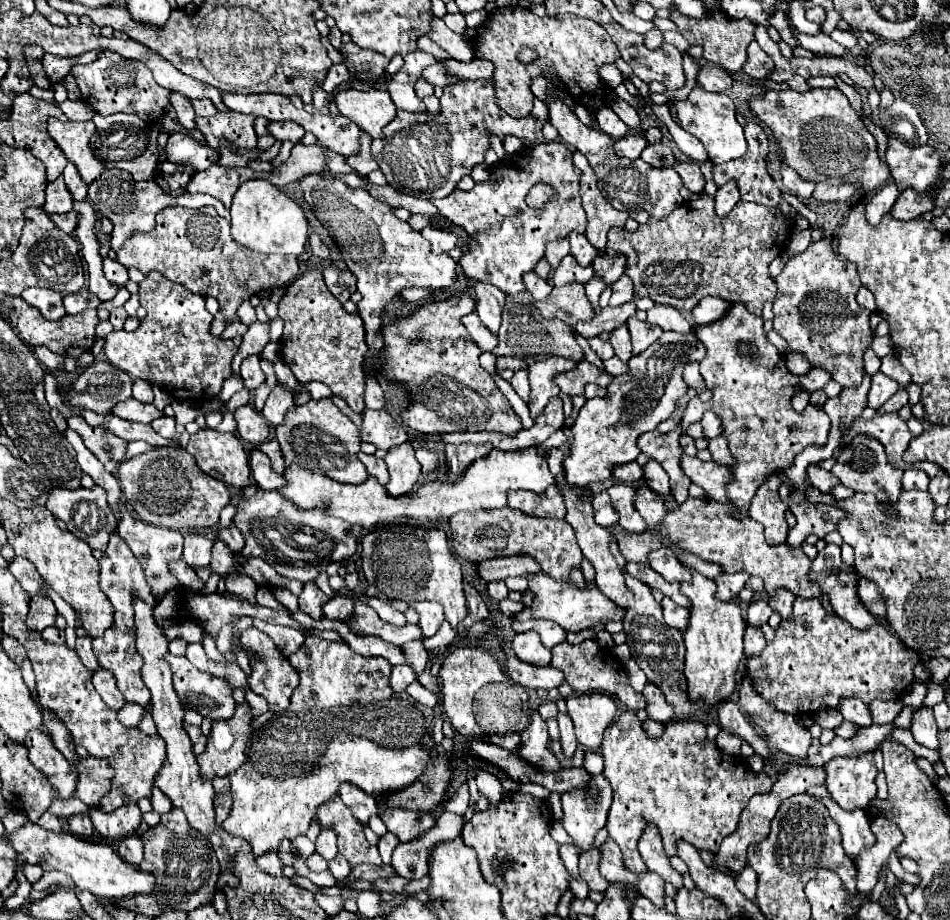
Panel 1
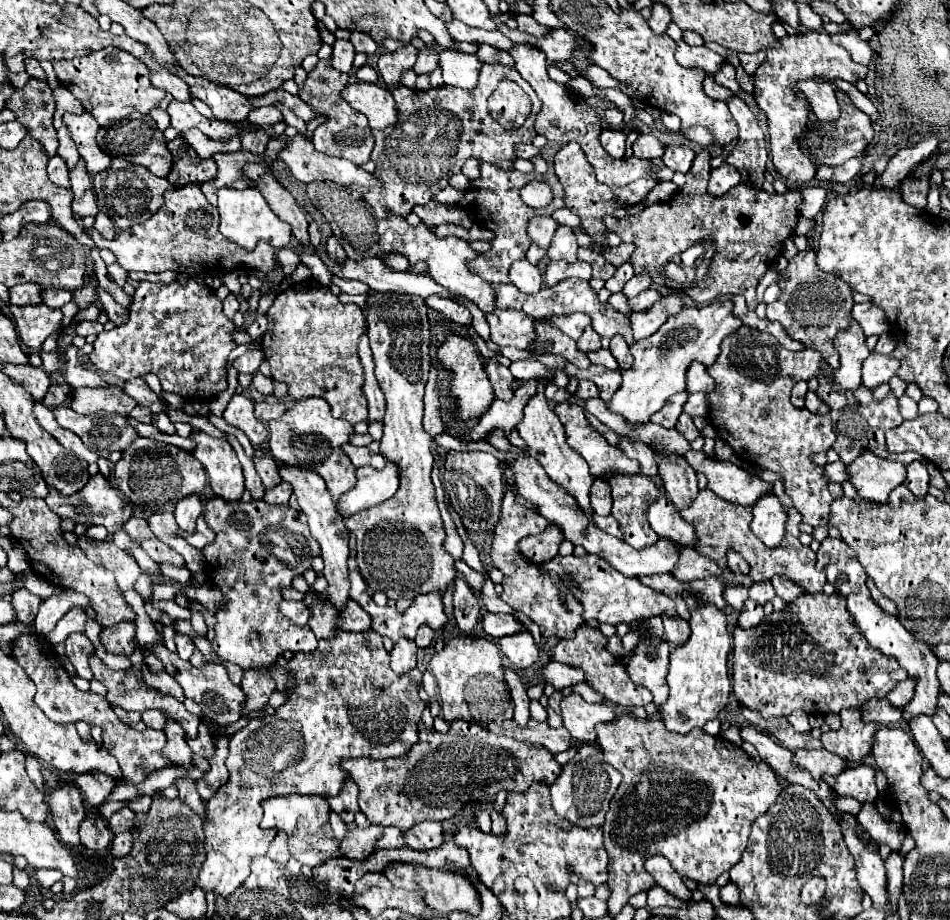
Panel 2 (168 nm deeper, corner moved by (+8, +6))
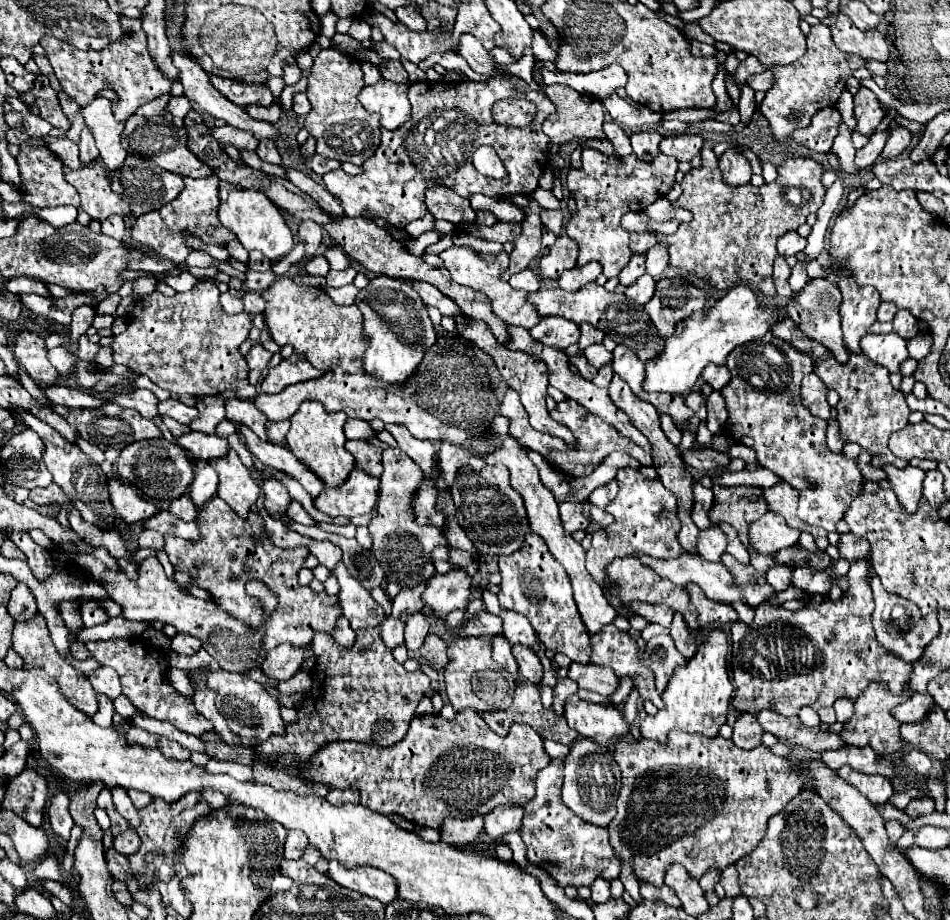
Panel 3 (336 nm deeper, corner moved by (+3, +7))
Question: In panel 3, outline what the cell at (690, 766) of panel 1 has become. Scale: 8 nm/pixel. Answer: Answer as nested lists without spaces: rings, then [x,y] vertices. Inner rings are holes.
[[[671,730],[669,732],[669,740],[667,742],[657,742],[657,740],[649,740],[649,738],[641,738],[641,740],[635,740],[635,738],[619,738],[615,742],[615,750],[613,750],[613,758],[615,762],[619,764],[621,768],[621,792],[619,792],[619,798],[617,798],[617,814],[615,818],[611,820],[609,824],[609,842],[615,850],[615,856],[619,858],[621,864],[629,864],[633,868],[633,874],[639,882],[649,882],[653,886],[663,886],[663,874],[665,874],[665,868],[669,864],[683,864],[685,870],[689,872],[689,876],[693,880],[699,880],[707,870],[723,870],[727,868],[729,864],[735,864],[739,858],[751,854],[755,850],[755,846],[759,844],[759,840],[763,838],[765,834],[765,826],[767,826],[767,820],[775,814],[779,814],[779,810],[783,810],[783,806],[803,790],[803,784],[807,782],[807,778],[799,776],[795,764],[791,764],[787,758],[783,756],[775,756],[771,754],[769,748],[765,746],[757,746],[753,750],[741,750],[739,746],[733,744],[733,740],[725,740],[721,736],[713,736],[713,738],[707,738],[703,734],[687,734],[687,732],[681,732],[681,730]]]

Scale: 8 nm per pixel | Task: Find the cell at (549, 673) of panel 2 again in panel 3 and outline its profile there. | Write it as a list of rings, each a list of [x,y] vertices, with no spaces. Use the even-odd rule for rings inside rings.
[[[575,662],[569,664],[567,678],[577,682],[579,688],[597,692],[601,696],[609,696],[619,684],[619,680],[615,678],[615,672],[611,668],[591,666],[591,664],[575,664]]]

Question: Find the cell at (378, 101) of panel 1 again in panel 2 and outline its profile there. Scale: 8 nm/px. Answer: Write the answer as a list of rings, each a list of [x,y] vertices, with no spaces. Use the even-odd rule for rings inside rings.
[[[354,83],[342,89],[342,97],[352,109],[364,113],[372,129],[384,129],[398,119],[398,109],[392,93],[376,83]]]

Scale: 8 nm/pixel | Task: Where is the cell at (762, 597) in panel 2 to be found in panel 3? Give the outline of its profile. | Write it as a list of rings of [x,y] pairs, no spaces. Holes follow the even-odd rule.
[[[787,564],[773,566],[773,568],[767,570],[765,578],[767,578],[769,586],[773,586],[777,592],[781,592],[781,590],[787,590],[789,584],[791,584],[791,570],[793,570],[793,568],[787,566]]]

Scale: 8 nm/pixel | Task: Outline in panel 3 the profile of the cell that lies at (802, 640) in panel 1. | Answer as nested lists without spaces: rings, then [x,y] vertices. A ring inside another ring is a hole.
[[[855,562],[849,568],[849,588],[839,600],[823,600],[819,604],[807,604],[801,610],[787,610],[783,606],[759,604],[755,608],[755,620],[751,624],[733,622],[731,642],[733,642],[733,686],[735,698],[733,706],[739,712],[757,714],[761,710],[773,710],[781,716],[793,718],[803,706],[813,710],[831,708],[837,698],[857,700],[859,694],[871,684],[885,684],[891,694],[901,694],[911,676],[911,664],[903,662],[883,646],[879,646],[871,622],[873,596],[867,582],[867,566]]]

